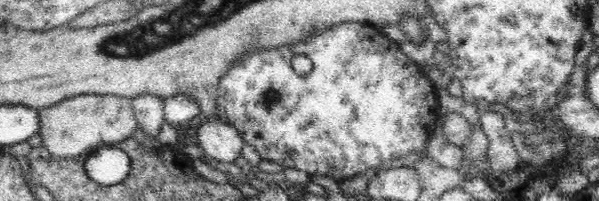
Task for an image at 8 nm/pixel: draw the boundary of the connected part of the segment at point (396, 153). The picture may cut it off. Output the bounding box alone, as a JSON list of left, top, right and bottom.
[218,22,441,180]

